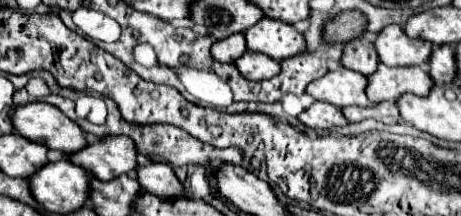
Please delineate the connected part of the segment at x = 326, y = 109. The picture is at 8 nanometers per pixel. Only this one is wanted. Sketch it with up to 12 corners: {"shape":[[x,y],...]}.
{"shape":[[315,101],[299,115],[311,129],[345,127],[335,105]]}

